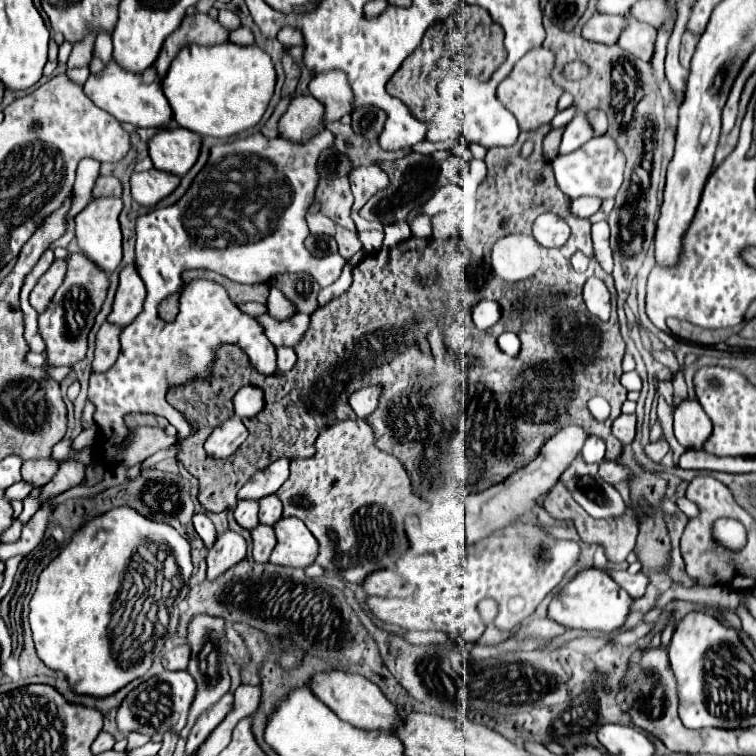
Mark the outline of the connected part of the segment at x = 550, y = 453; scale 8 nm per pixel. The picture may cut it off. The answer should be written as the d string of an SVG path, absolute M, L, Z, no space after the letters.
M565 426L553 438L547 440L547 444L539 450L537 458L533 462L529 462L525 468L517 470L513 476L509 476L501 484L495 484L491 490L471 494L467 498L467 520L465 520L467 542L481 540L483 536L487 536L487 532L493 532L495 528L503 528L503 524L507 524L507 520L515 520L515 516L523 516L523 512L531 512L535 500L545 490L553 488L553 484L563 474L563 468L567 468L567 464L571 464L577 458L577 454L581 452L587 438L589 438L589 434L585 432L585 428Z

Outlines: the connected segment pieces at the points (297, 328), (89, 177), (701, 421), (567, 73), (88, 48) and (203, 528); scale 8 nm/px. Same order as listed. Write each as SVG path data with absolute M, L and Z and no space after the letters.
M263 314L257 320L263 324L271 344L275 348L279 348L279 346L295 346L295 344L299 344L301 338L305 336L307 328L309 328L311 316L309 314L295 314L291 320L277 322L277 320L271 320L271 316Z
M83 158L79 162L79 168L77 168L77 180L75 180L75 198L73 198L73 206L71 206L71 212L67 218L73 218L75 214L79 214L85 204L89 204L91 200L91 188L95 184L99 176L99 162L93 160L93 158Z
M681 400L675 408L675 436L685 448L701 448L711 434L713 424L695 400Z
M573 60L573 62L567 62L563 66L563 72L561 74L567 80L581 80L581 78L585 78L589 74L589 66L583 64L581 60Z
M87 36L87 40L81 40L79 44L73 46L73 52L69 56L67 68L81 68L81 66L89 66L91 56L93 56L93 42L95 36Z
M195 514L195 516L193 516L193 526L195 526L197 534L203 538L205 546L211 548L211 544L215 542L215 526L213 526L213 522L209 520L209 516L207 516L207 514Z

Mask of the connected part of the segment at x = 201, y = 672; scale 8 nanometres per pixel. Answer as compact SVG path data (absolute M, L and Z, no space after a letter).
M197 614L193 616L193 620L189 622L189 636L187 636L187 644L191 648L191 658L189 658L189 664L187 664L187 670L191 672L191 676L195 678L197 686L199 686L199 694L195 696L193 704L191 704L191 710L189 710L189 720L185 724L185 728L181 730L181 738L187 738L197 716L203 714L207 708L211 708L215 702L221 700L223 694L229 692L229 684L231 684L231 678L229 678L229 672L227 672L227 664L225 664L225 652L227 652L227 636L225 636L225 628L227 628L227 622L219 616L209 616L209 614Z

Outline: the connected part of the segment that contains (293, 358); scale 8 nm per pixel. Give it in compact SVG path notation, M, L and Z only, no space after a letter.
M279 348L277 350L277 366L279 366L279 372L289 372L297 362L297 354L293 348Z

